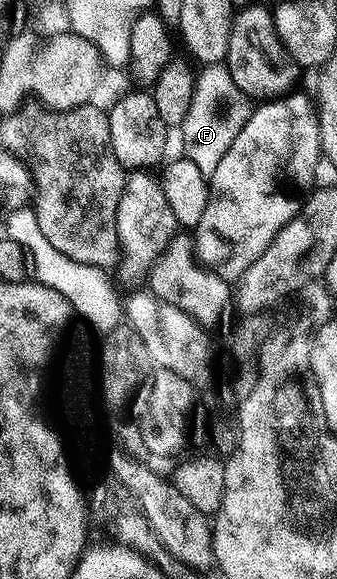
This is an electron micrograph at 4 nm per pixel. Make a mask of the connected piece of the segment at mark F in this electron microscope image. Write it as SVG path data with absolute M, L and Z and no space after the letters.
M223 62L203 66L197 72L193 84L193 95L189 101L188 111L181 116L179 122L181 154L192 161L200 173L210 176L232 145L232 141L236 139L236 134L240 133L240 129L247 123L253 106L250 97L243 94L232 80L232 75L228 73Z

